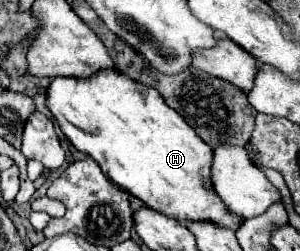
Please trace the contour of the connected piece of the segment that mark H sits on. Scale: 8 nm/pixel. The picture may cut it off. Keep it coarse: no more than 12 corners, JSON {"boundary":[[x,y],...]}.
{"boundary":[[115,70],[55,78],[73,146],[147,208],[237,230],[211,146]]}

